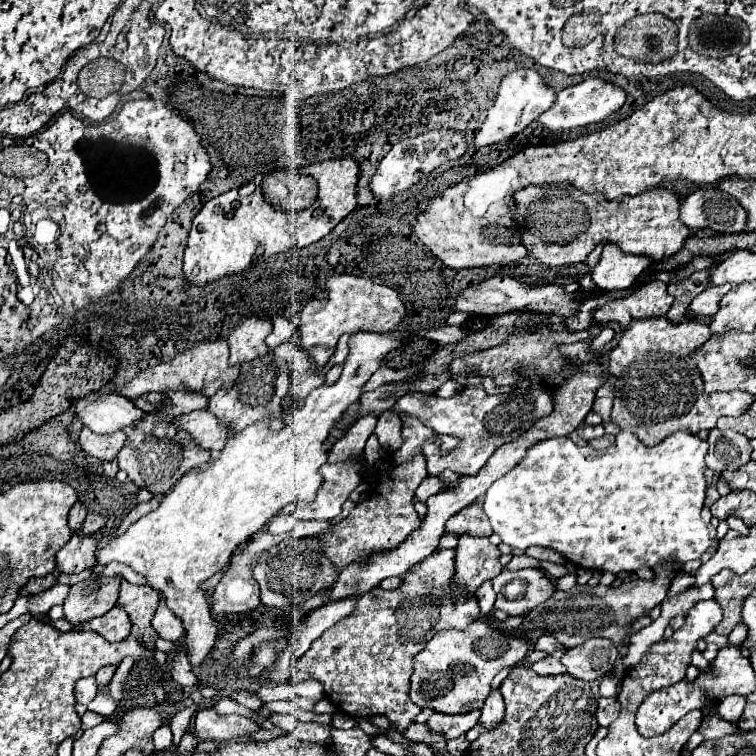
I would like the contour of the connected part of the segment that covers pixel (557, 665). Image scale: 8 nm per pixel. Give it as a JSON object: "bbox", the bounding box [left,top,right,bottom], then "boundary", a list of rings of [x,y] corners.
{"bbox":[532,656,566,676],"boundary":[[[546,656],[546,658],[538,660],[538,662],[534,662],[534,664],[532,664],[532,670],[534,670],[536,674],[540,674],[540,676],[556,676],[556,674],[566,674],[566,670],[564,670],[562,662],[560,662],[560,660],[556,660],[554,656]]]}

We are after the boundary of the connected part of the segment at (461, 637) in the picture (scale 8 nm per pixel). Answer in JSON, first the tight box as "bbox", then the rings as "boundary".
{"bbox":[410,622,530,714],"boundary":[[[472,622],[466,630],[438,632],[422,652],[414,656],[414,674],[410,678],[410,698],[420,708],[432,708],[442,714],[460,714],[482,708],[492,678],[504,668],[518,664],[530,644],[514,638],[486,622]]]}

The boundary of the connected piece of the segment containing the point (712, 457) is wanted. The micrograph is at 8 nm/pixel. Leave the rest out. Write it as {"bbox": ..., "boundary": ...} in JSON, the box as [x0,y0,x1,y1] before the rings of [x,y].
{"bbox":[706,430,750,472],"boundary":[[[710,430],[708,436],[710,450],[706,454],[706,464],[714,472],[722,470],[738,470],[750,460],[750,440],[744,434],[738,434],[734,430]]]}

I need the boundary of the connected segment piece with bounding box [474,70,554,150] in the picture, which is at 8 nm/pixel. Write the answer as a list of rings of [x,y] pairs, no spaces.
[[[536,70],[510,72],[508,76],[502,78],[498,94],[496,94],[496,102],[488,110],[488,116],[486,116],[482,128],[474,136],[474,150],[490,146],[490,144],[496,144],[496,142],[500,142],[504,138],[510,138],[510,136],[522,132],[544,110],[548,110],[552,106],[552,102],[554,102],[554,90],[544,84],[542,76]]]

